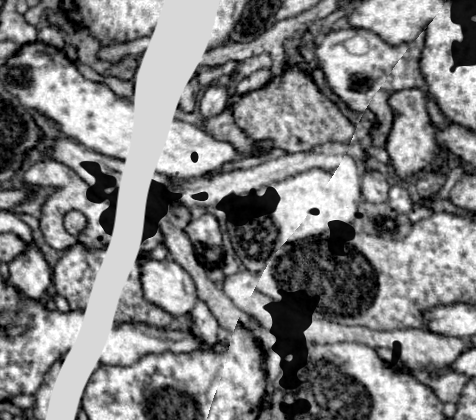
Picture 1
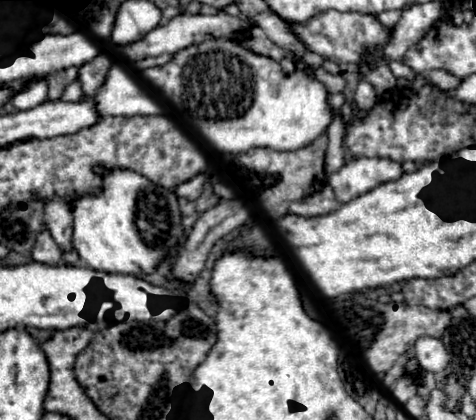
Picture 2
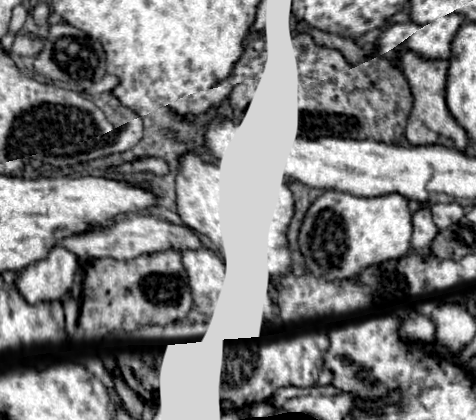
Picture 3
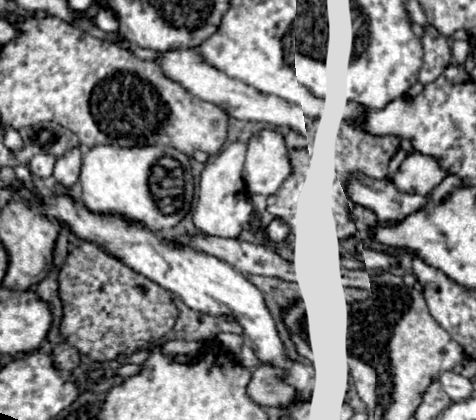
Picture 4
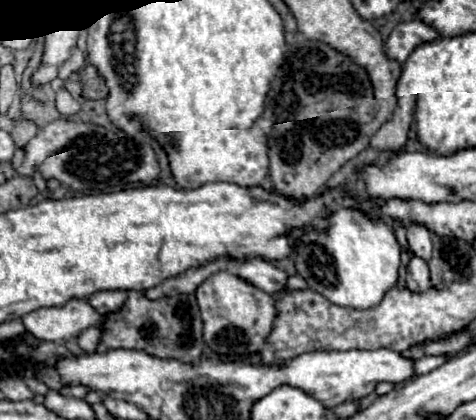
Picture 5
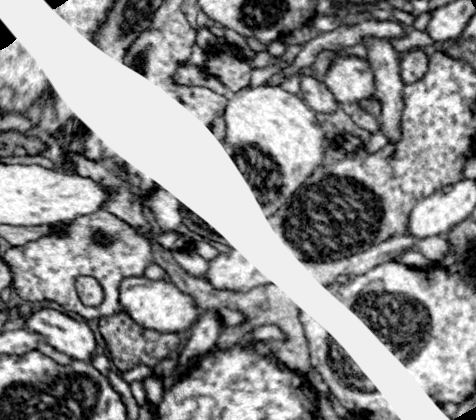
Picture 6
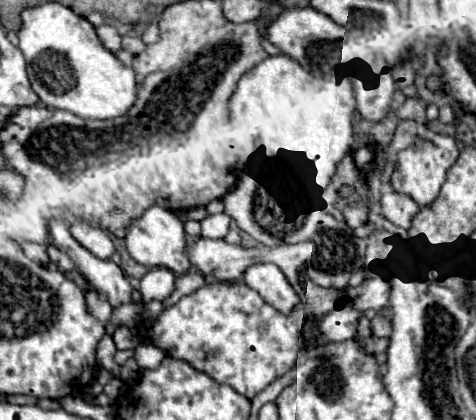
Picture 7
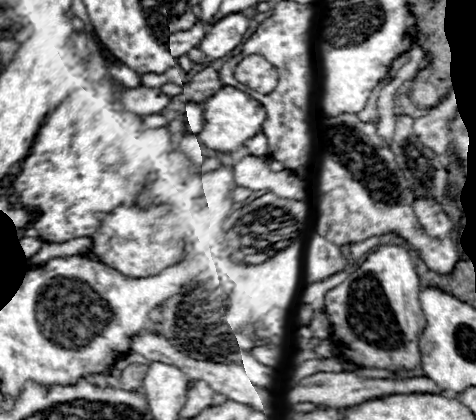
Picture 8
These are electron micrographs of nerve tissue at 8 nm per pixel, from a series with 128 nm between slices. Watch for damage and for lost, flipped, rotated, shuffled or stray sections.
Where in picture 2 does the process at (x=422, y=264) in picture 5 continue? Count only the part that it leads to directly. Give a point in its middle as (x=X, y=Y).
(x=57, y=217)

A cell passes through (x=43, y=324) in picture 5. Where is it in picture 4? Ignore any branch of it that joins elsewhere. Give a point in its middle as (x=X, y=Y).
(x=418, y=174)

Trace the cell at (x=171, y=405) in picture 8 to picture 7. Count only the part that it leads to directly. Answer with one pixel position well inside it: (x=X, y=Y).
(x=228, y=331)

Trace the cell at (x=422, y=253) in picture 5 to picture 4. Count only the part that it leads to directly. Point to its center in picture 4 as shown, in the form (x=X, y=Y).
(x=42, y=164)

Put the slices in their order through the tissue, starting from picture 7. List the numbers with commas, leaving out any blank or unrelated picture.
7, 8, 6, 1, 4, 3, 2, 5

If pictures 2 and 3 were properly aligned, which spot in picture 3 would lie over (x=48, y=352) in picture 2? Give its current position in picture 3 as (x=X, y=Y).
(x=447, y=121)

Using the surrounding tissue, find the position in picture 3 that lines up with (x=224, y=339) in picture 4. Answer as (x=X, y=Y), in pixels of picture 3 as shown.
(x=148, y=87)

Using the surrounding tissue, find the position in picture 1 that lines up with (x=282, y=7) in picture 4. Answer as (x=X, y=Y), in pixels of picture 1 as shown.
(x=231, y=419)

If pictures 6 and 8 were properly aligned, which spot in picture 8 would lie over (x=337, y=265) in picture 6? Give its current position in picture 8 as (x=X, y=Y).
(x=160, y=309)

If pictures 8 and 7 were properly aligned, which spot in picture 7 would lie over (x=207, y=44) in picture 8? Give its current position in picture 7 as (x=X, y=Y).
(x=93, y=258)

